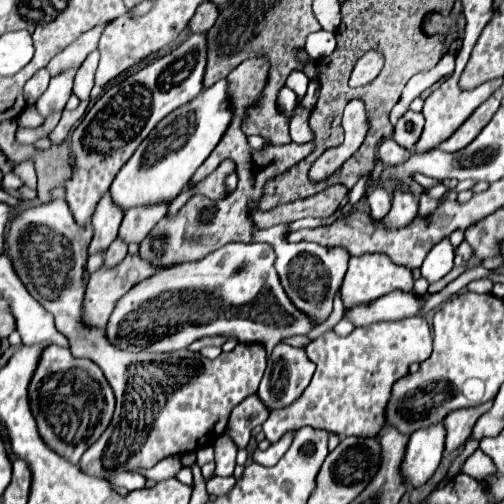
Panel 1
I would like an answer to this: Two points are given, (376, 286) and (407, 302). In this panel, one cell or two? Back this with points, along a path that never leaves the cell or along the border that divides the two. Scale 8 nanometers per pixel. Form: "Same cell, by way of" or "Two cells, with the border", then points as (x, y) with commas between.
Two cells, with the border (345, 311), (356, 306), (371, 304), (371, 301), (387, 296), (390, 292), (395, 292), (396, 290), (413, 292)

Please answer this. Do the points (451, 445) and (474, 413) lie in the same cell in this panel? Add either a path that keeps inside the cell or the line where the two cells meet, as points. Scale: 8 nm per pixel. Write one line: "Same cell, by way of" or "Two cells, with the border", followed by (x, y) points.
Same cell, by way of (459, 427)

